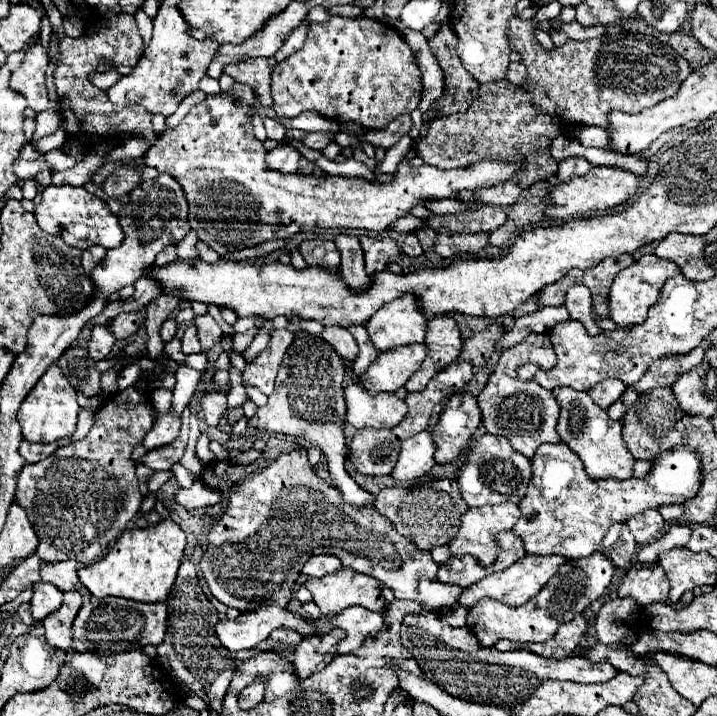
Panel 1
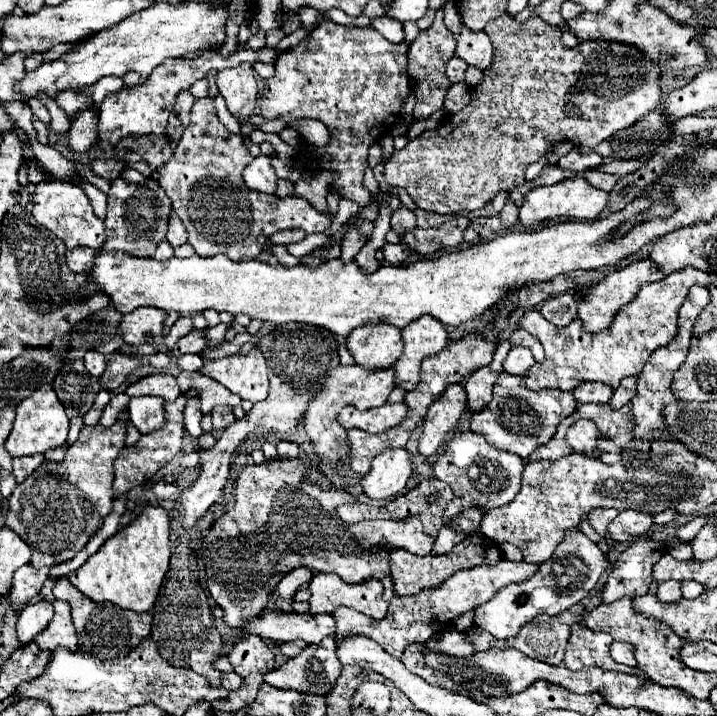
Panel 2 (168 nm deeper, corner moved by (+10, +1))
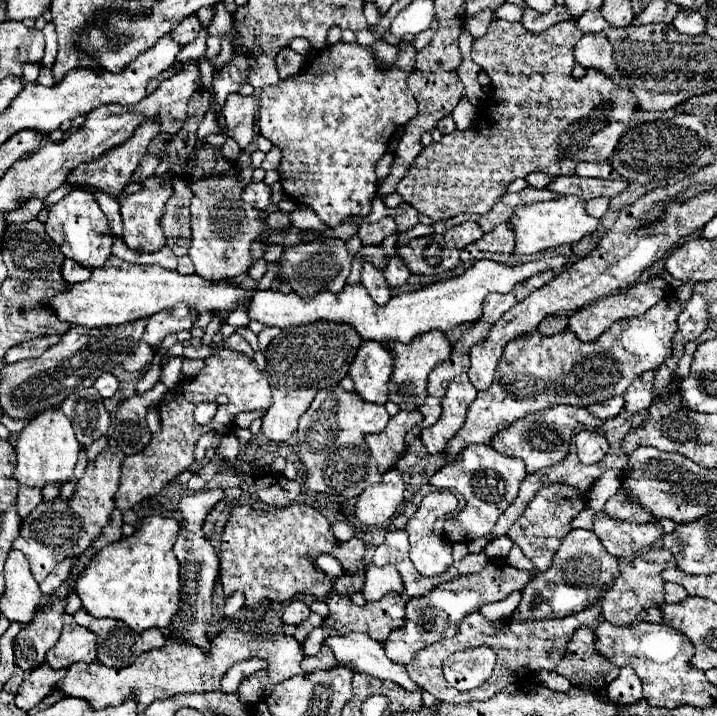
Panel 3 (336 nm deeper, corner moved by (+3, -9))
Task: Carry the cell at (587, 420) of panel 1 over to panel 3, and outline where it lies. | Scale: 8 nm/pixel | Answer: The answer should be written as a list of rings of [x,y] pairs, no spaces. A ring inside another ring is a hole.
[[[592,430],[578,432],[574,438],[574,444],[578,448],[578,458],[584,464],[596,464],[608,452],[606,438],[598,432],[592,432]]]

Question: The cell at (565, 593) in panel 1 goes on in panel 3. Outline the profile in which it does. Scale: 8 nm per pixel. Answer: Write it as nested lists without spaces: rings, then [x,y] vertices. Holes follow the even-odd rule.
[[[572,530],[564,536],[562,546],[558,548],[552,568],[548,572],[538,572],[530,582],[528,588],[522,592],[522,600],[518,608],[512,612],[510,620],[514,622],[528,622],[528,620],[546,620],[546,618],[566,618],[576,614],[590,604],[594,604],[610,580],[618,572],[618,560],[604,552],[604,546],[588,530]]]

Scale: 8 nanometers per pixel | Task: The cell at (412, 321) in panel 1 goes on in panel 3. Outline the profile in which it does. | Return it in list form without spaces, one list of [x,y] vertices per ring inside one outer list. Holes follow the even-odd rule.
[[[362,342],[360,350],[350,366],[350,376],[354,378],[356,392],[376,404],[388,400],[388,382],[394,370],[394,358],[388,348],[376,342]]]

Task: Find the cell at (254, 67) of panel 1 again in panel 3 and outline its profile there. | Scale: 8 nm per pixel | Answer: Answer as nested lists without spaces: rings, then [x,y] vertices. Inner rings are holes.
[[[228,94],[222,108],[228,124],[228,134],[238,142],[240,148],[246,148],[254,138],[254,120],[258,112],[258,102],[254,96]]]

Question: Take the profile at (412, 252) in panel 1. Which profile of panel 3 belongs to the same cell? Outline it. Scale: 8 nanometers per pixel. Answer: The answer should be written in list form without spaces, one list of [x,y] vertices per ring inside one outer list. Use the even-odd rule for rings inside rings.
[[[394,256],[394,258],[388,262],[388,266],[386,266],[386,270],[384,270],[384,276],[386,276],[386,282],[388,282],[390,286],[402,286],[402,284],[406,284],[406,280],[410,278],[410,270],[408,270],[406,262],[404,262],[400,256]]]

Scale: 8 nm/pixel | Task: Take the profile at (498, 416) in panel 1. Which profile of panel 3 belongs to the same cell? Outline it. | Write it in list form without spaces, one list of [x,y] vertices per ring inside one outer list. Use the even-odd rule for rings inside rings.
[[[552,406],[548,410],[536,412],[536,414],[528,414],[520,420],[516,420],[514,424],[510,424],[508,428],[500,430],[490,446],[504,454],[504,456],[512,456],[512,458],[520,458],[526,464],[528,472],[538,472],[542,468],[554,466],[560,460],[564,460],[564,456],[568,454],[568,446],[570,446],[570,438],[572,438],[572,430],[576,426],[588,426],[588,428],[596,428],[600,426],[600,420],[594,418],[586,408],[576,408],[576,406]]]

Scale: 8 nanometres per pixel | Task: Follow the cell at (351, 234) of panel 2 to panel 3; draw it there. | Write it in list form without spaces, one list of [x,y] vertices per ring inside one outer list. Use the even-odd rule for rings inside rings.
[[[388,216],[388,218],[382,218],[380,222],[374,222],[374,224],[360,224],[358,238],[362,240],[364,246],[376,246],[376,244],[380,244],[386,236],[390,236],[394,230],[396,230],[396,224],[394,224],[394,220]]]

